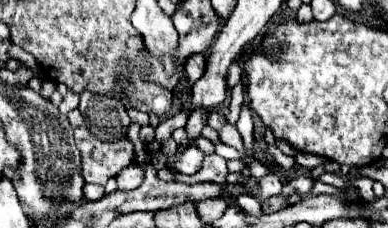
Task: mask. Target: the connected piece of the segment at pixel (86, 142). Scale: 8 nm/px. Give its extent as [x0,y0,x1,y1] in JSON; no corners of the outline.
[67,110,133,186]

